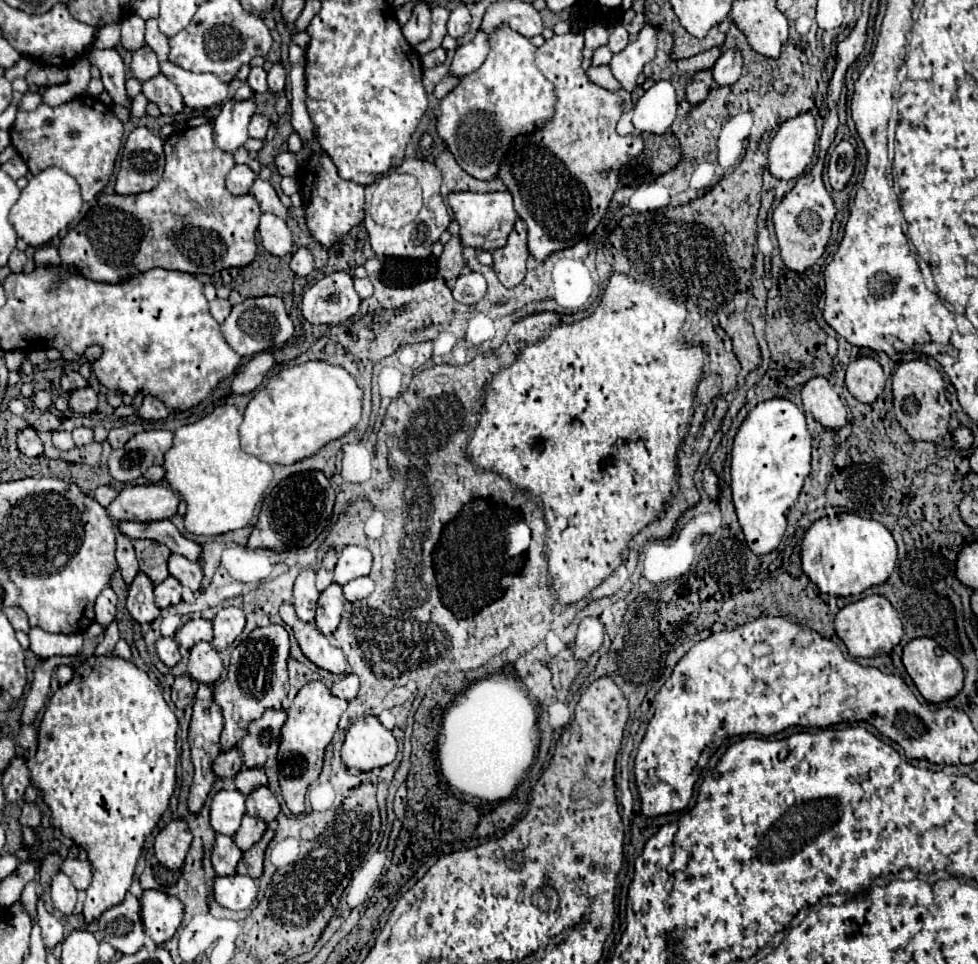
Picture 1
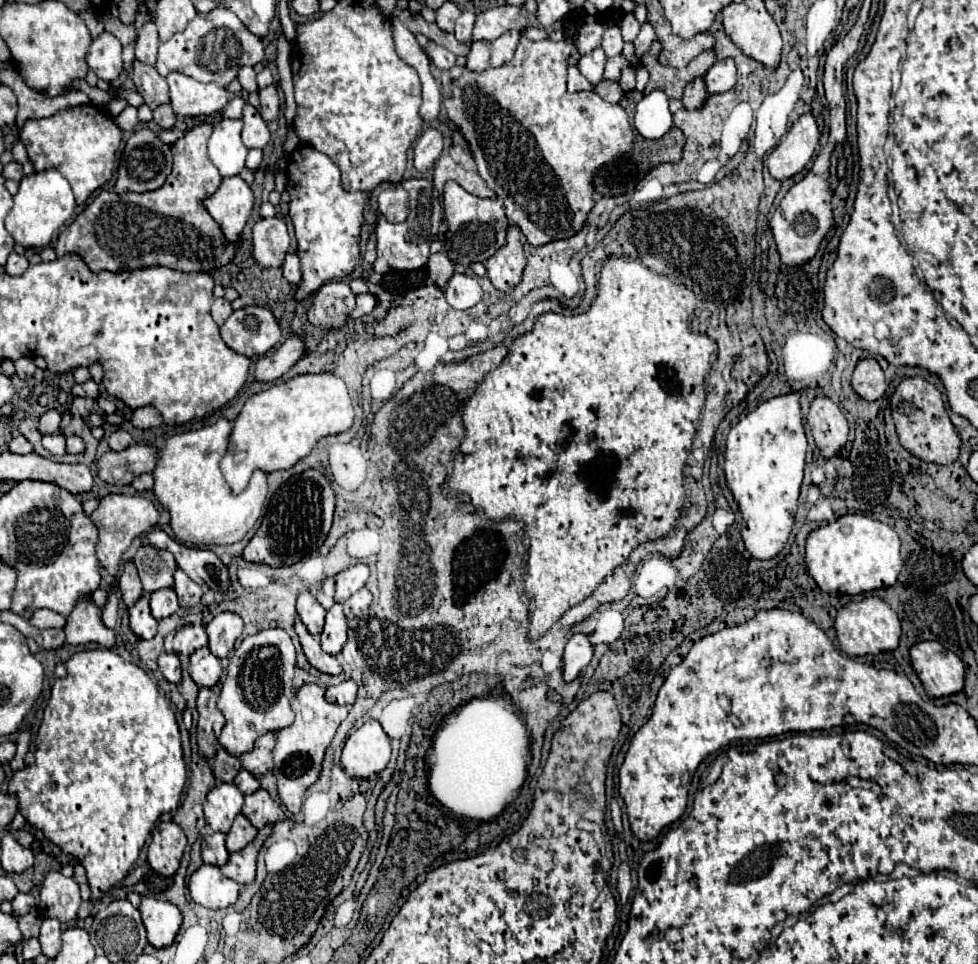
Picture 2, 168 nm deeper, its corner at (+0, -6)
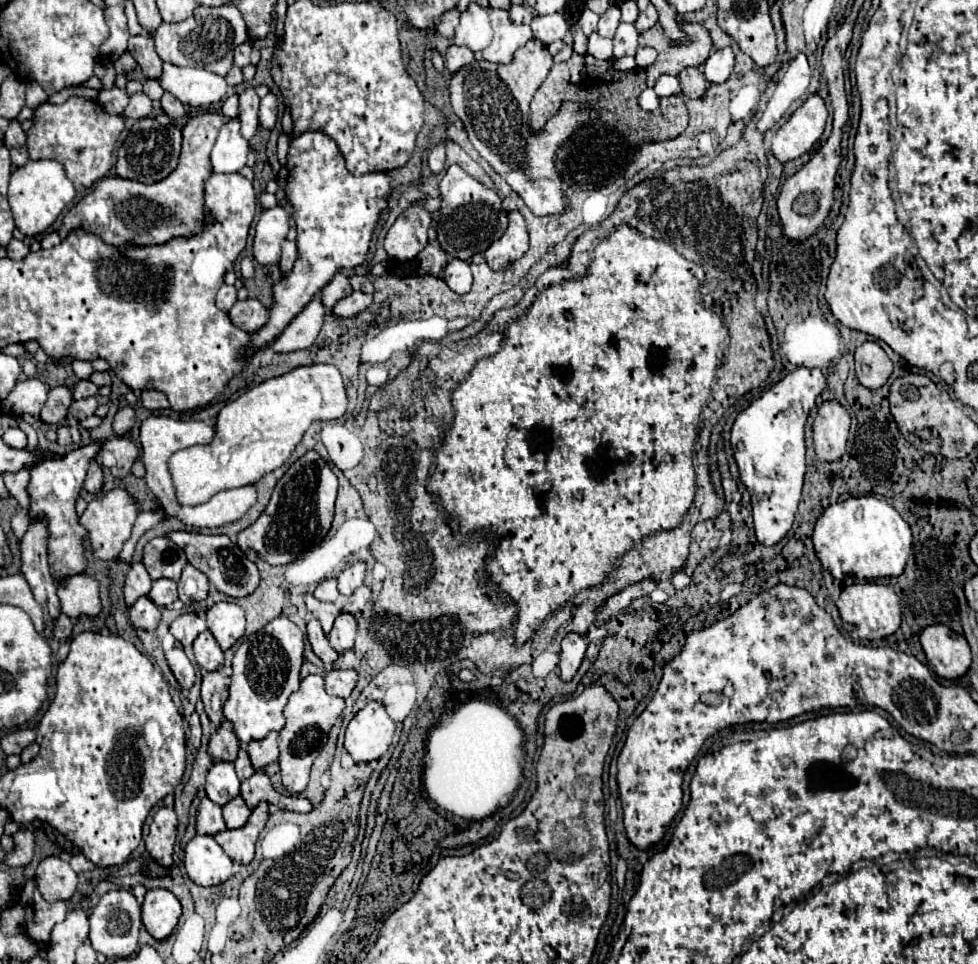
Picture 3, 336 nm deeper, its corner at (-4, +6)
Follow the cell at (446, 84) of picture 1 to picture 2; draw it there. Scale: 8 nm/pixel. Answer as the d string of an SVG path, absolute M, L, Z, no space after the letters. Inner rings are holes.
M508 30L502 36L498 36L492 42L490 66L500 66L500 64L508 62L512 58L520 38L522 38L522 32L518 32L518 30Z

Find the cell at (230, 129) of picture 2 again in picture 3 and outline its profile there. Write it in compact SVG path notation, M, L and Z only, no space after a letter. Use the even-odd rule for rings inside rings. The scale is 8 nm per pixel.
M232 118L226 122L216 138L216 144L210 154L212 170L214 172L240 172L246 166L248 154L248 140L240 134L240 120Z

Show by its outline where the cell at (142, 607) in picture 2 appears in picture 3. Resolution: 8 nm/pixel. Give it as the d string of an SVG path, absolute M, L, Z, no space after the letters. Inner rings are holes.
M148 596L138 598L136 604L130 608L130 622L132 622L136 628L156 630L160 618L162 618L160 608L158 608Z

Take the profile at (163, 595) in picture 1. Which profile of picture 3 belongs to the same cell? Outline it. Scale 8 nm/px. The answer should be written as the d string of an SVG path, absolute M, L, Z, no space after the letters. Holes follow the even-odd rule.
M160 578L152 584L152 590L148 594L148 598L156 604L156 606L168 606L174 600L178 600L178 592L176 592L176 582L168 580L168 578Z

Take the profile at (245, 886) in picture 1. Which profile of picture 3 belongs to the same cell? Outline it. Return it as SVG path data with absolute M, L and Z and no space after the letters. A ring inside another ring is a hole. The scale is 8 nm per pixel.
M196 834L188 842L184 852L184 866L188 878L198 886L218 886L234 874L234 864L230 856L212 836Z

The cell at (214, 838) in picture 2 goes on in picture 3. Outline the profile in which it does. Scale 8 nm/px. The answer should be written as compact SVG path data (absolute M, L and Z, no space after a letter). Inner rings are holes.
M202 798L200 806L198 806L196 832L198 832L198 834L216 836L216 834L220 834L220 830L226 830L224 818L222 818L222 808L220 808L218 804L214 804L212 800Z

